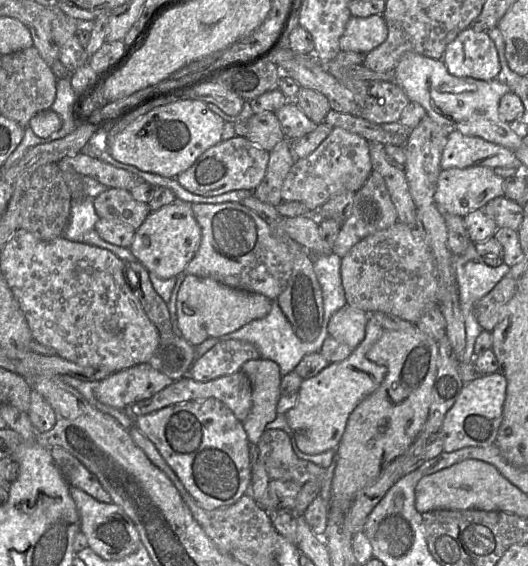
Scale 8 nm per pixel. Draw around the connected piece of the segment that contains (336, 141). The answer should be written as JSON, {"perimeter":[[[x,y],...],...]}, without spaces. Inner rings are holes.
{"perimeter":[[[334,127],[331,134],[305,158],[295,160],[283,183],[283,201],[299,201],[310,212],[318,210],[332,197],[343,192],[357,192],[366,183],[373,171],[370,157],[370,142],[364,137]]]}

